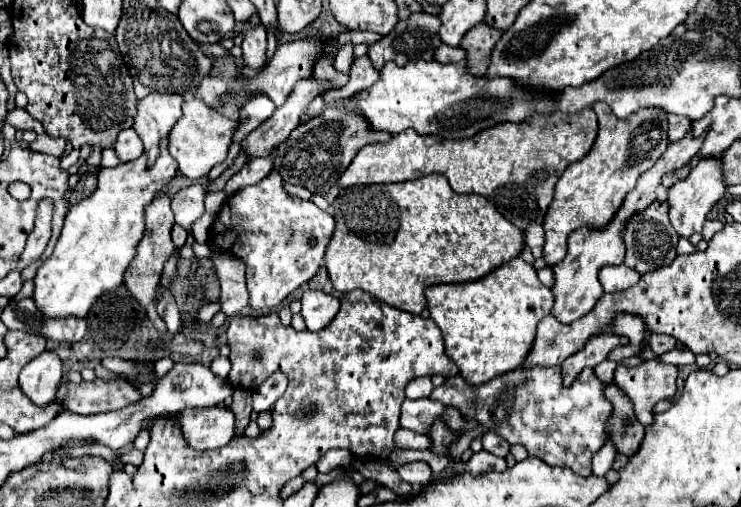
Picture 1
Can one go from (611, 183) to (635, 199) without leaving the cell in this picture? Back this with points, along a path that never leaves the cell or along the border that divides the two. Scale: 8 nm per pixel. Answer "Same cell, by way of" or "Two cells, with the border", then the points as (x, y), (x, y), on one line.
Two cells, with the border (580, 228), (599, 228), (608, 224), (622, 205), (626, 194), (636, 186), (638, 178), (644, 172), (650, 170), (664, 153)

